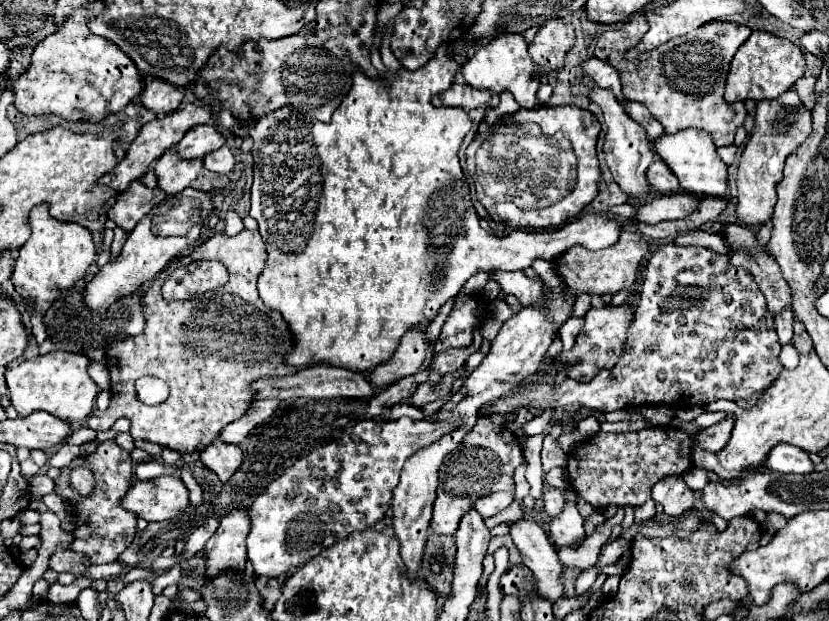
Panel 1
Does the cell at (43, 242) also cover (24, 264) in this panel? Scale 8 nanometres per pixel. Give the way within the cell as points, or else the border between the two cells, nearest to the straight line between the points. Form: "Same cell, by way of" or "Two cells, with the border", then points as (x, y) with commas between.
Same cell, by way of (30, 251)

